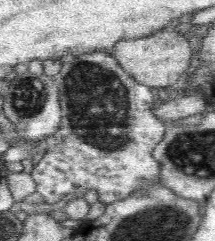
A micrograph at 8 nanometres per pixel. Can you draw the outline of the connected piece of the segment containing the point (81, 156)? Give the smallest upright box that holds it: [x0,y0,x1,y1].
[31,51,169,206]

